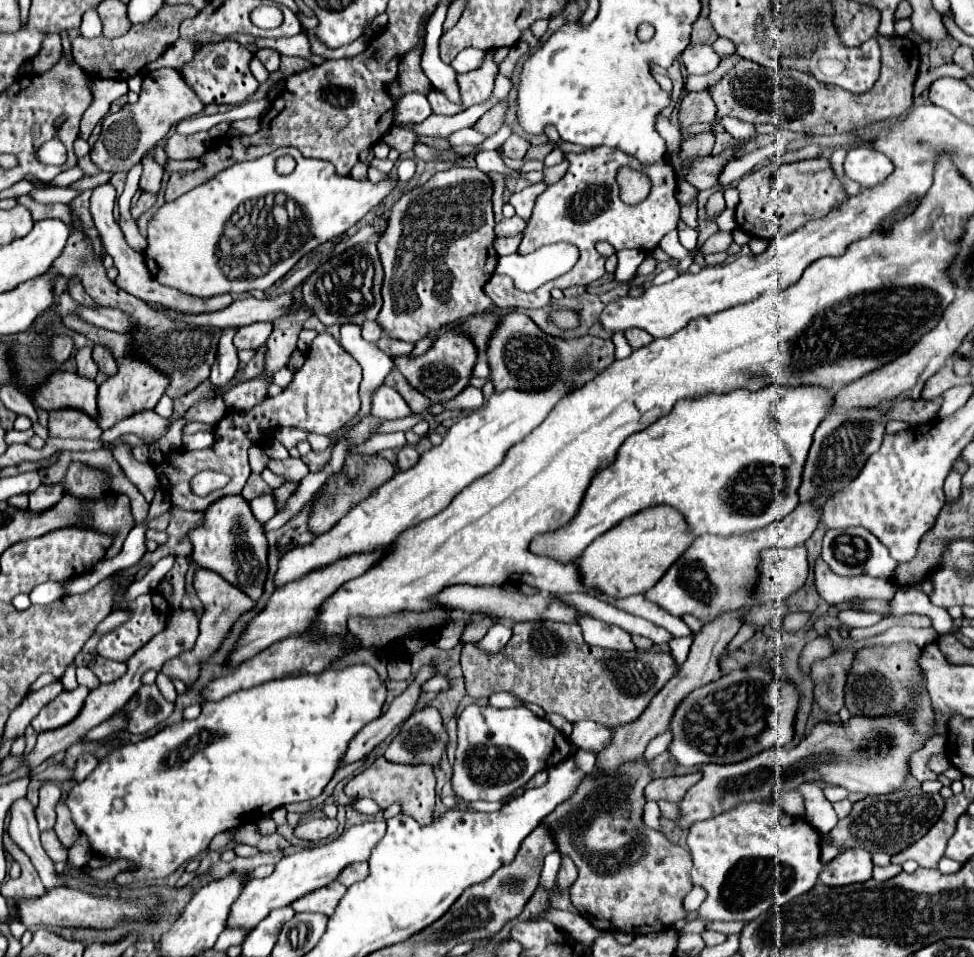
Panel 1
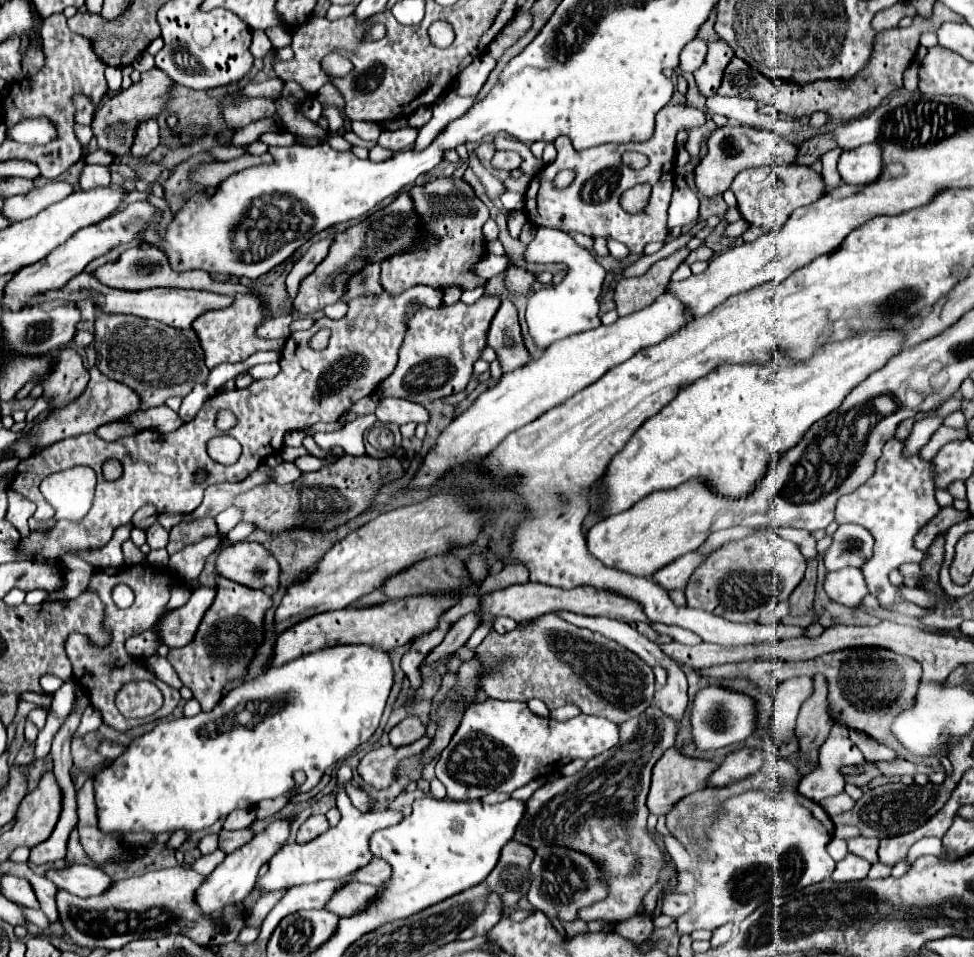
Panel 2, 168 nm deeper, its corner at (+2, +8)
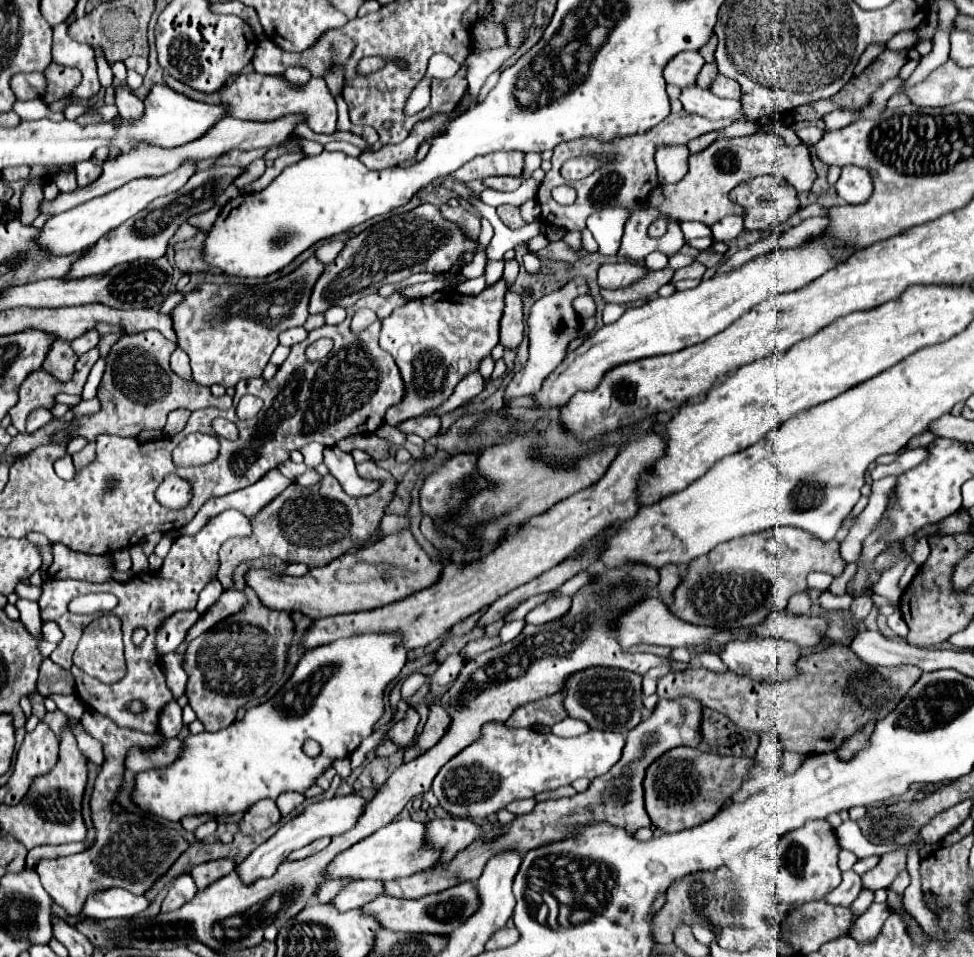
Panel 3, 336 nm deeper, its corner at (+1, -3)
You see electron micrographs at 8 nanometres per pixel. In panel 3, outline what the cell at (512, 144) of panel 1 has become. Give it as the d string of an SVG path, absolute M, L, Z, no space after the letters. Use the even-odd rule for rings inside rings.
M489 176L487 180L483 180L483 184L489 186L489 188L495 188L495 190L511 192L511 190L517 190L521 186L521 180L519 178L509 178L509 176Z

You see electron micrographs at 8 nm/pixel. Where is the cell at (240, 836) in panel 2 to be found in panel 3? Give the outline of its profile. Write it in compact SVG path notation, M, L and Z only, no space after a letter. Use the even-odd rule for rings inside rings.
M217 858L217 860L207 860L207 862L201 862L201 864L193 866L191 876L195 878L197 888L205 888L207 884L219 880L221 876L233 872L233 868L235 868L233 858Z

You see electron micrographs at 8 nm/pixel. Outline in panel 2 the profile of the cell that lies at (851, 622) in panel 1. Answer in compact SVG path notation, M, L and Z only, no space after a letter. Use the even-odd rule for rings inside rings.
M890 439L884 445L884 453L876 463L874 475L852 495L840 497L836 505L836 521L840 525L862 525L876 539L874 555L860 567L860 571L864 575L868 591L880 599L882 607L900 601L898 586L888 581L888 573L902 563L922 561L924 553L914 549L914 535L940 511L934 499L934 479L930 477L930 463L922 463L918 457L902 457L902 447L902 441Z

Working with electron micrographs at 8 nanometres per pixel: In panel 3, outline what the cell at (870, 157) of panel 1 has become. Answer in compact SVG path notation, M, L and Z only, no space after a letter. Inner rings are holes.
M843 166L841 178L837 180L835 190L837 190L837 194L845 202L849 202L849 204L861 204L873 192L871 176L869 176L867 170L859 168L859 166Z

